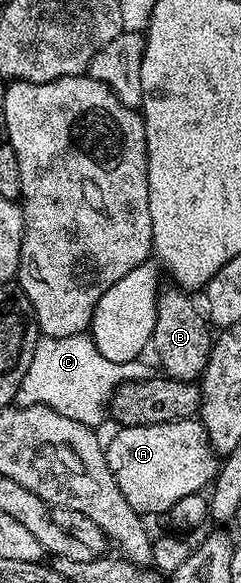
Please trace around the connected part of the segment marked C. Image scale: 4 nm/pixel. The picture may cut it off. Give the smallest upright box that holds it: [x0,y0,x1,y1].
[16,334,142,428]

